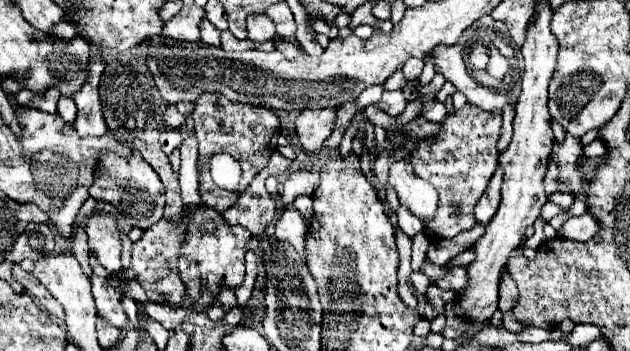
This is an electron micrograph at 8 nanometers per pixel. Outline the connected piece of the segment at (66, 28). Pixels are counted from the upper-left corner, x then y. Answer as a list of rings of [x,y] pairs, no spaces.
[[[62,19],[60,23],[56,23],[52,29],[50,29],[50,35],[58,37],[58,39],[74,39],[76,37],[76,31],[74,31],[74,23]]]

